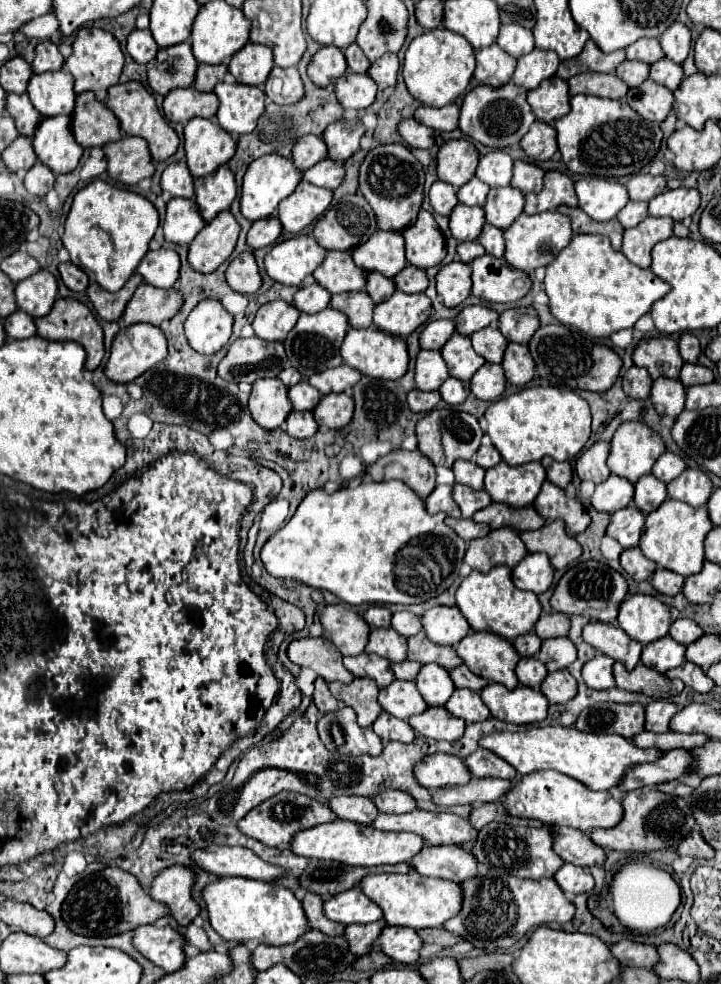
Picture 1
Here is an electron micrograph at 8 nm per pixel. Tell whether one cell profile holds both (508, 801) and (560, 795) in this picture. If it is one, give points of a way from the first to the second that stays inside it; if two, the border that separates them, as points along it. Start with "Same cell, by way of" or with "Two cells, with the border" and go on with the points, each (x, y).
Same cell, by way of (526, 801), (558, 801)

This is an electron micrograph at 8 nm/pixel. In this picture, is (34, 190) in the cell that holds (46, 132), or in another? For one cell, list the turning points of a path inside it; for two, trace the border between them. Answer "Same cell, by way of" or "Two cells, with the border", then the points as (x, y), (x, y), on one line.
Two cells, with the border (37, 161), (42, 162), (43, 164), (45, 164), (45, 166), (48, 166), (56, 175)

